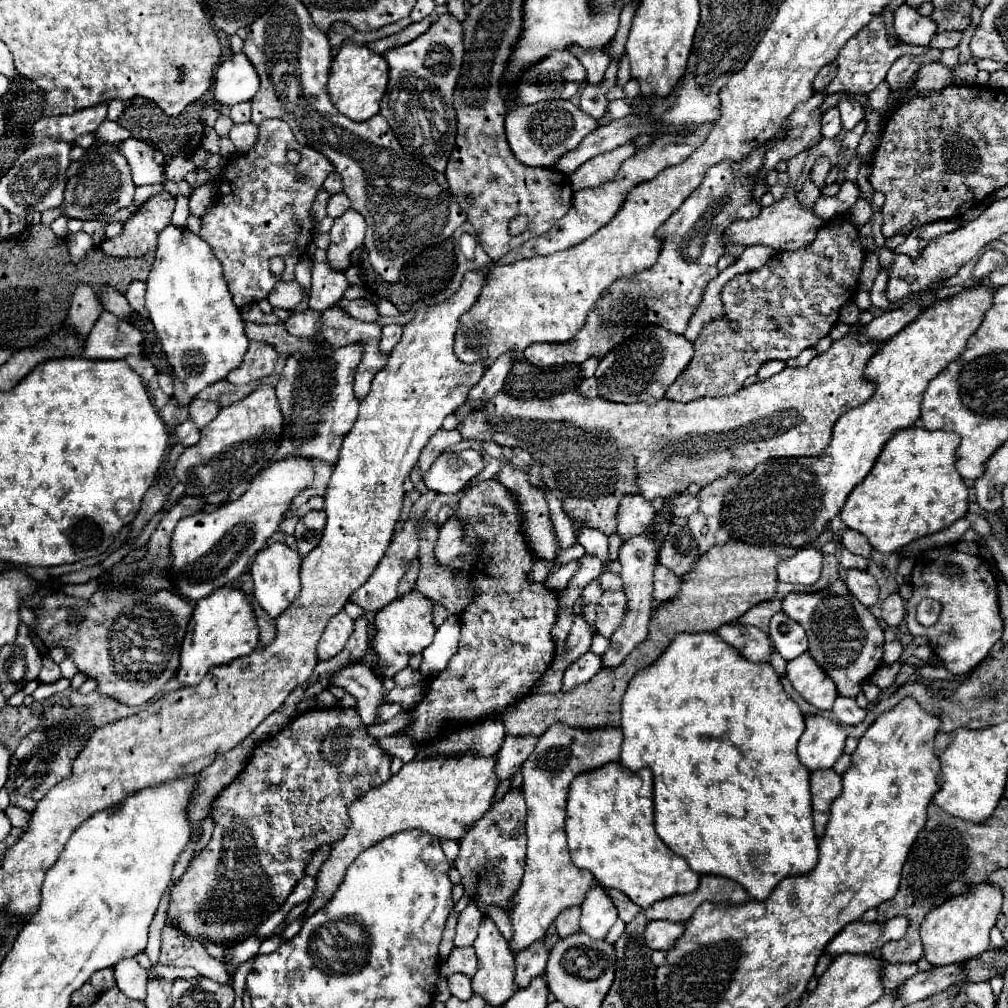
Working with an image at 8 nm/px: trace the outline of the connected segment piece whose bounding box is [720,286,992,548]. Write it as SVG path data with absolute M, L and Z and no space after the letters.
M966 288L950 300L934 302L906 330L886 340L864 370L864 378L876 386L874 396L838 418L832 440L820 456L766 460L726 494L720 524L730 532L730 540L790 548L812 544L826 524L840 514L852 488L872 470L884 442L896 430L914 426L928 382L964 352L968 338L978 330L990 306L992 288Z

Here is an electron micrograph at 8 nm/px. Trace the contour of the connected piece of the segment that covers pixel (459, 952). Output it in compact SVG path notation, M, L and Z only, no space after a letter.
M468 946L468 948L452 948L446 964L440 966L440 974L442 976L450 976L454 972L462 972L466 976L474 976L476 972L476 954L474 954L474 948Z

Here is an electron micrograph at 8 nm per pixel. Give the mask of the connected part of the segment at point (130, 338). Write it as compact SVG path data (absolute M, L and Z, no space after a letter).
M104 310L90 330L82 354L86 358L120 360L128 354L140 354L142 342L144 336L138 328L134 328L128 320L120 320Z

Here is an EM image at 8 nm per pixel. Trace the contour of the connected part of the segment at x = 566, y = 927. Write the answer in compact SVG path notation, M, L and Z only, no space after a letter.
M576 906L576 908L570 908L570 910L564 910L564 912L554 920L558 936L560 936L560 938L568 938L568 936L580 932L578 922L580 922L580 908L578 908L578 906Z

